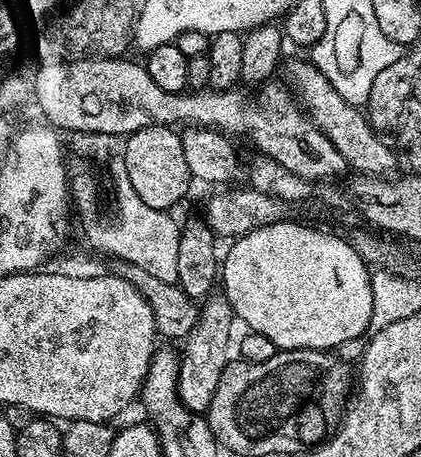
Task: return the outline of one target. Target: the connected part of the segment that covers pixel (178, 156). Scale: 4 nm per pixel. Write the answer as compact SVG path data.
M146 126L126 135L125 141L125 165L134 191L150 207L170 211L193 186L180 131L169 126Z

